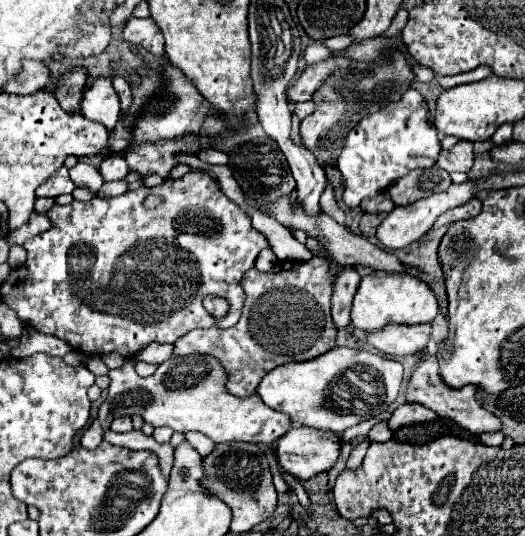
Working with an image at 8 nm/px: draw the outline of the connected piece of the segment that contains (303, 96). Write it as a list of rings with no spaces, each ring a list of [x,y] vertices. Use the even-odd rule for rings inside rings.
[[[331,54],[329,58],[317,62],[317,64],[307,64],[305,70],[301,72],[301,76],[293,82],[293,86],[287,90],[287,98],[291,104],[295,102],[305,102],[311,100],[315,90],[321,88],[321,84],[325,84],[325,80],[329,80],[329,76],[339,70],[339,68],[347,68],[351,66],[351,58],[349,56],[335,56]]]

